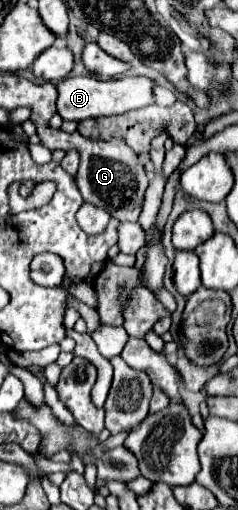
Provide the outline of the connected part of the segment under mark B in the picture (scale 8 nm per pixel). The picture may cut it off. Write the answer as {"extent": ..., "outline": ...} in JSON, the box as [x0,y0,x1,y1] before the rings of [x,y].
{"extent":[58,77,154,121],"outline":[[[66,77],[58,85],[58,115],[64,121],[84,121],[110,115],[122,115],[136,107],[146,107],[154,103],[154,83],[148,77],[122,77],[122,79],[94,79],[94,77]]]}

